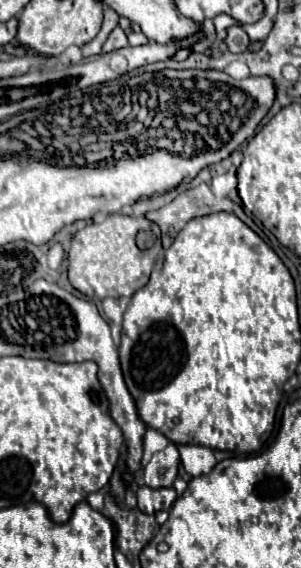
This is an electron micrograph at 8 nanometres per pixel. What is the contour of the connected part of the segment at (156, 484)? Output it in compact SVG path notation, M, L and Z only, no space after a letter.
M168 444L164 450L156 452L144 466L144 484L150 488L168 488L178 476L180 454L176 444Z

